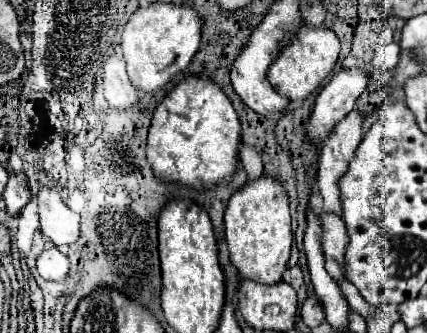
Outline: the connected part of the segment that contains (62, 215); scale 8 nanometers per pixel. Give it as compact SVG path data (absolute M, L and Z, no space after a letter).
M41 188L37 192L37 204L41 232L55 246L69 246L79 238L79 214L69 210L53 188Z

